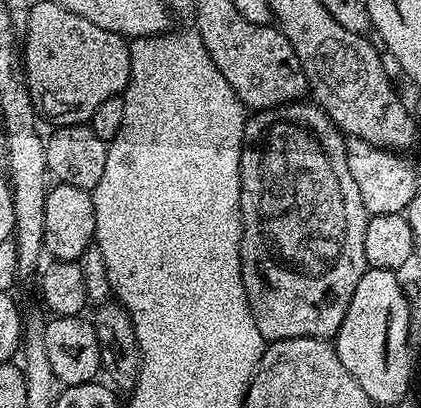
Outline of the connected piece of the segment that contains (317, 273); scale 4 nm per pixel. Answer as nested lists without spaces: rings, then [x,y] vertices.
[[[295,102],[292,104],[281,104],[279,108],[264,108],[255,111],[253,115],[246,121],[246,129],[244,130],[244,138],[242,139],[242,157],[240,158],[240,210],[242,211],[242,281],[244,282],[244,290],[246,291],[246,301],[252,310],[252,318],[256,318],[256,326],[260,330],[260,334],[266,341],[283,340],[284,338],[320,338],[321,340],[330,340],[338,335],[340,326],[344,322],[344,314],[348,314],[348,306],[352,302],[352,294],[356,290],[356,282],[360,282],[360,278],[365,274],[368,267],[364,258],[364,230],[366,229],[366,221],[368,213],[364,202],[360,198],[360,189],[356,187],[356,182],[352,179],[352,174],[348,170],[348,154],[346,153],[347,137],[332,123],[328,118],[328,114],[323,108],[318,107],[317,103]]]

